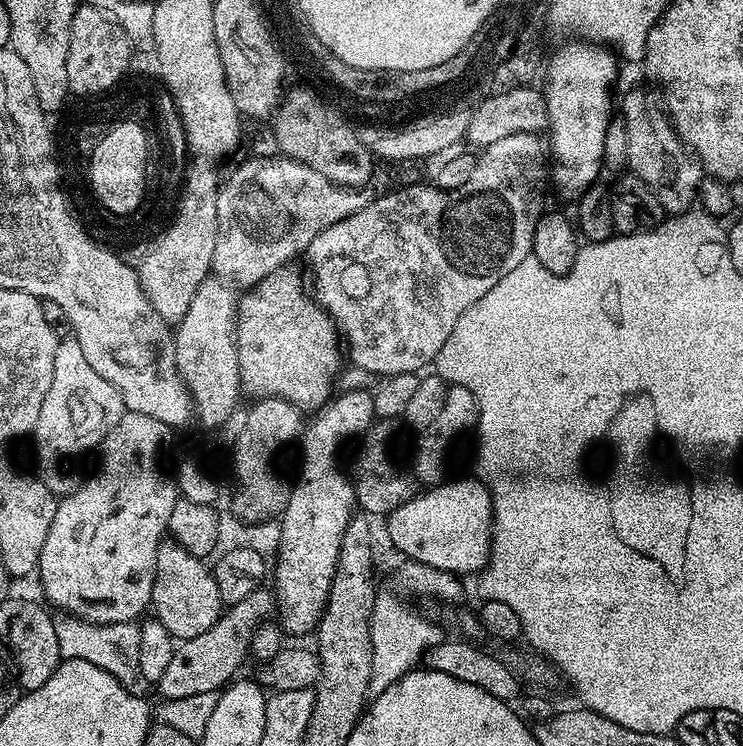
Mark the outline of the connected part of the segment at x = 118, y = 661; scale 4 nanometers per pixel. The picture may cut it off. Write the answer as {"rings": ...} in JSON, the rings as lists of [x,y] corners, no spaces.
{"rings":[[[64,614],[56,620],[56,633],[58,634],[58,646],[61,657],[65,660],[81,660],[90,662],[106,670],[114,678],[120,680],[120,684],[126,691],[135,696],[144,696],[150,683],[140,669],[140,647],[142,646],[142,634],[140,624],[102,624],[96,622],[81,622],[71,615]]]}

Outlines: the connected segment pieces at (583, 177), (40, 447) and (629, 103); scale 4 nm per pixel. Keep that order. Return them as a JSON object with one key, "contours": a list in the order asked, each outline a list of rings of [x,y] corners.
{"contours":[[[[595,42],[568,44],[546,64],[548,81],[542,87],[548,111],[548,128],[552,132],[550,180],[564,196],[579,197],[602,176],[602,161],[608,133],[608,80],[616,76],[616,60],[607,47]]],[[[64,338],[56,345],[54,356],[54,378],[50,382],[50,390],[42,401],[42,410],[38,410],[38,422],[34,439],[36,439],[35,475],[52,491],[57,498],[73,496],[79,490],[81,477],[72,476],[68,468],[64,468],[67,456],[76,456],[87,448],[101,443],[104,435],[125,414],[125,406],[118,390],[95,372],[82,355],[82,346],[75,338]]],[[[636,88],[624,96],[622,119],[628,143],[627,171],[646,182],[646,186],[656,195],[656,204],[664,207],[668,214],[689,211],[697,203],[700,181],[705,179],[706,173],[700,161],[680,141],[680,135],[672,127],[661,101]]]]}

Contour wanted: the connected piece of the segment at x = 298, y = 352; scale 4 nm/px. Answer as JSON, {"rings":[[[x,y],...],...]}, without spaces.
{"rings":[[[285,266],[277,270],[274,274],[270,274],[266,278],[262,278],[258,283],[251,285],[247,289],[245,296],[239,297],[236,306],[236,353],[238,354],[238,366],[240,367],[240,383],[245,393],[252,395],[252,398],[263,398],[265,396],[281,396],[286,402],[290,402],[294,407],[301,410],[319,410],[332,399],[334,395],[334,385],[337,383],[337,377],[342,371],[342,363],[340,364],[340,356],[342,360],[342,340],[338,335],[336,324],[331,316],[316,303],[315,299],[310,295],[309,289],[306,287],[306,280],[295,272],[295,267]]]}

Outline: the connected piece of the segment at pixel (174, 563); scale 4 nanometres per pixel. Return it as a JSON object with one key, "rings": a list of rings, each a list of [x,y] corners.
{"rings":[[[168,538],[158,549],[156,559],[156,577],[150,605],[155,619],[166,626],[172,639],[183,642],[190,638],[198,638],[198,634],[206,634],[225,611],[224,599],[218,594],[218,582],[213,569],[208,568],[203,559],[190,554],[175,540]]]}

